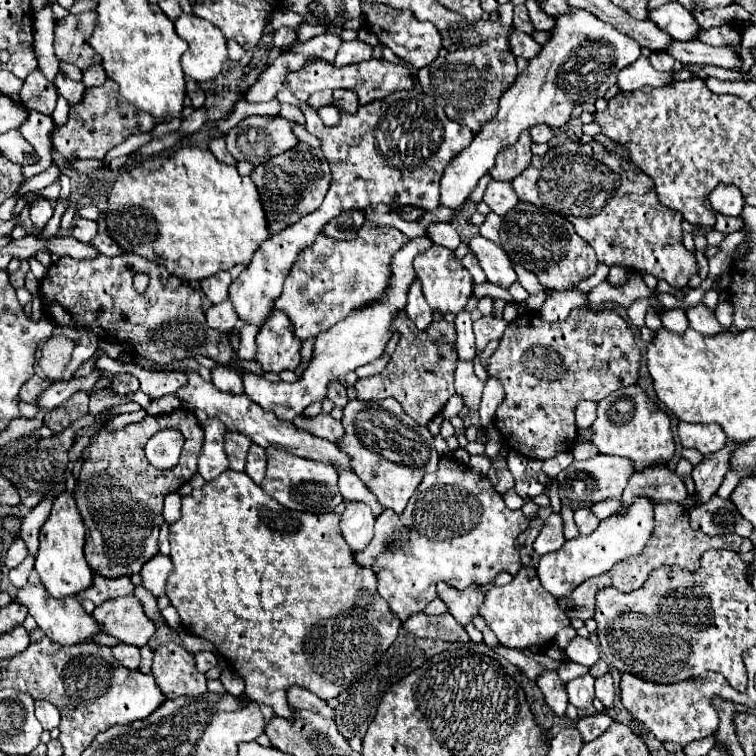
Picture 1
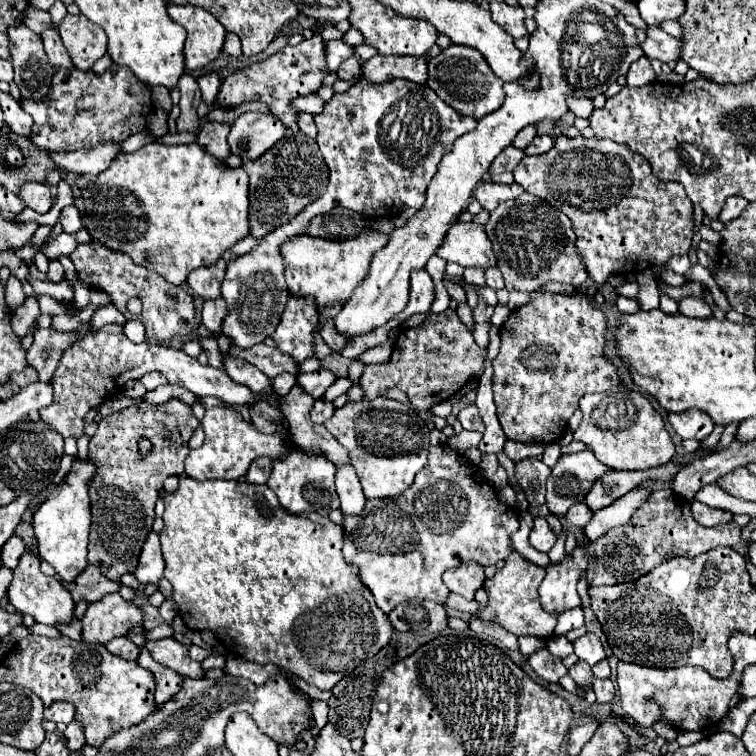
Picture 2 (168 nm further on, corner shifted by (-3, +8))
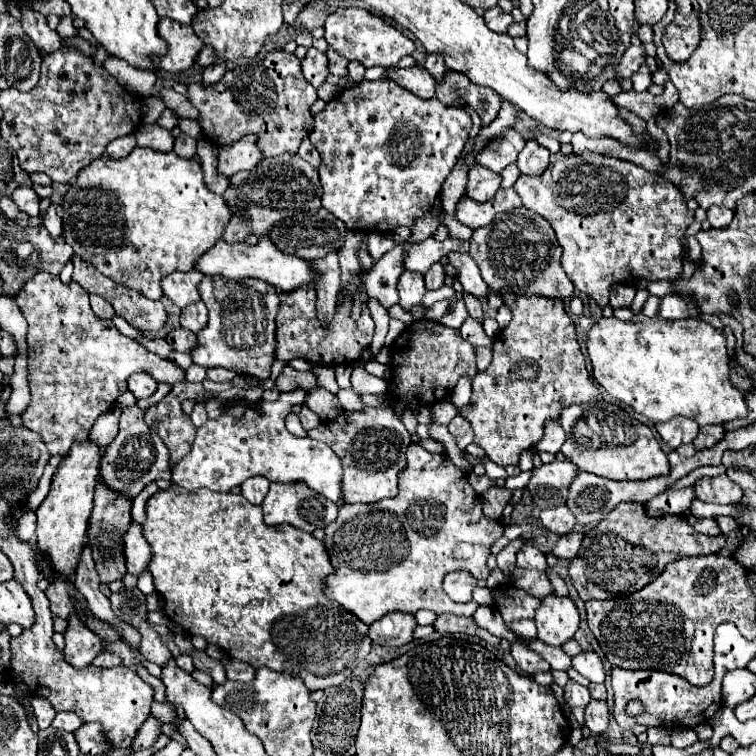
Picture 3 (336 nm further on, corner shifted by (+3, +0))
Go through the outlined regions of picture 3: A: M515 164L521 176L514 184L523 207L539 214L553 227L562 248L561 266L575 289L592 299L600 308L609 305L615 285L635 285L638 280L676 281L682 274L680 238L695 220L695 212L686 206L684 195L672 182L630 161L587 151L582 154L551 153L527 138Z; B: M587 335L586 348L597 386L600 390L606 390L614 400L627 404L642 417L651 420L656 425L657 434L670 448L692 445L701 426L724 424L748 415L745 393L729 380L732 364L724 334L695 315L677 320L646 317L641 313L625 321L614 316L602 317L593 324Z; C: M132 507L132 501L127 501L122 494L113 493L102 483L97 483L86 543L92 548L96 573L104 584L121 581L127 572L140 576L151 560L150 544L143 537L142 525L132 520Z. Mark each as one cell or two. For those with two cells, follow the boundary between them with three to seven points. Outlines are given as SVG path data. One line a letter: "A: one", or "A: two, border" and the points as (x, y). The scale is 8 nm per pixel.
A: two, border (551, 153), (545, 170), (540, 174), (536, 176), (525, 173), (521, 174)
B: two, border (655, 424), (677, 415), (682, 415), (690, 417), (699, 426)
C: two, border (132, 520), (121, 537), (123, 558), (127, 571)

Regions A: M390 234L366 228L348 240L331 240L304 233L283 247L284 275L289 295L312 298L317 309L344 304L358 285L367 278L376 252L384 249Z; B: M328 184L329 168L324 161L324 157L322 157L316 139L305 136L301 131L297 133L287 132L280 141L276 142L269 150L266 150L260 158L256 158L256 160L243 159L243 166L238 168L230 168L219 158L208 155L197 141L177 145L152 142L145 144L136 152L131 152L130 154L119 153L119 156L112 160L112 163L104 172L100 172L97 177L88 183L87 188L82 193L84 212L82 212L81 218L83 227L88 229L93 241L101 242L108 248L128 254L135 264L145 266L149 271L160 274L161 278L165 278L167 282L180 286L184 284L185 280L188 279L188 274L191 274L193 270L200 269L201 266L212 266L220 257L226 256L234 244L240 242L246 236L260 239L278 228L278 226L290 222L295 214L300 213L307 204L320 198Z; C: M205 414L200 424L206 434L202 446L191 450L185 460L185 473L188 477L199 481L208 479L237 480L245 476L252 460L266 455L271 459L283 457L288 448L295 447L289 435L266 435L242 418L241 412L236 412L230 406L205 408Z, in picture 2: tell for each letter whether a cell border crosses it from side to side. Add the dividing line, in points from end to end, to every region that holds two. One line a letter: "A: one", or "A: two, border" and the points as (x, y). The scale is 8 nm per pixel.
A: one
B: two, border (240, 167), (248, 177), (248, 220), (250, 226), (249, 233), (251, 235)
C: one

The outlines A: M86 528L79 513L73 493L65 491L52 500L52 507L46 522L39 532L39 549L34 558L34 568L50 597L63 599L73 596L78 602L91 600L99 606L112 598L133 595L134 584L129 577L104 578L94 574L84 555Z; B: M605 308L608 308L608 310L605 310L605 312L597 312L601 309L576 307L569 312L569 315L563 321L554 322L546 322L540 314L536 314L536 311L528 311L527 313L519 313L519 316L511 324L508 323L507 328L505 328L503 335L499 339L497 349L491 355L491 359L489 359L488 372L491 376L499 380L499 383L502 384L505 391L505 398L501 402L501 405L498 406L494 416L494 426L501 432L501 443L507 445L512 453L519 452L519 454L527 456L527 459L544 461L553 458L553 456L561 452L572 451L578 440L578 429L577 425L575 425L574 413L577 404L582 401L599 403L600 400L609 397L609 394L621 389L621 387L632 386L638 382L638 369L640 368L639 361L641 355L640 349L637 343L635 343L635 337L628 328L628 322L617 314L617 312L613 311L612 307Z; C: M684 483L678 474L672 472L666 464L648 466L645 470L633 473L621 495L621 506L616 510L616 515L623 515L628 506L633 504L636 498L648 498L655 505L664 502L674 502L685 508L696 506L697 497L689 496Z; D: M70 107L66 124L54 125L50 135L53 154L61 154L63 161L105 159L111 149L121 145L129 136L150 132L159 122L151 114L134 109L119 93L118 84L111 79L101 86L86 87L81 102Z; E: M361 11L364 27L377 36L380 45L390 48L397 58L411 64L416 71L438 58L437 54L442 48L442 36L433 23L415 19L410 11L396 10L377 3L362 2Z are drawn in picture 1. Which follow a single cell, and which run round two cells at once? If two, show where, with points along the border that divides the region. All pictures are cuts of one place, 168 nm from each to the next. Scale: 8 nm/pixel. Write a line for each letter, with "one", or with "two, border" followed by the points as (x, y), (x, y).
A: two, border (94, 574), (91, 584), (75, 596)
B: one
C: one
D: one
E: one

